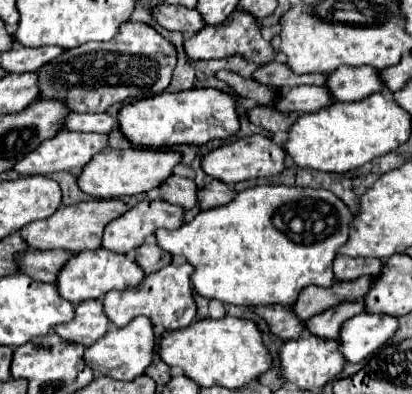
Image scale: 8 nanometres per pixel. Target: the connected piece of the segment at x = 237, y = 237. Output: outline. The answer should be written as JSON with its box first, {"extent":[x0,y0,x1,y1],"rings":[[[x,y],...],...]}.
{"extent":[155,184,353,306],"rings":[[[271,184],[247,188],[225,206],[201,210],[191,222],[185,222],[177,230],[157,230],[155,238],[157,246],[171,256],[183,256],[195,268],[191,274],[191,284],[203,298],[215,298],[235,306],[293,306],[305,286],[331,286],[335,282],[333,258],[337,256],[339,246],[343,246],[349,238],[351,220],[353,214],[349,208],[329,190]]]}

